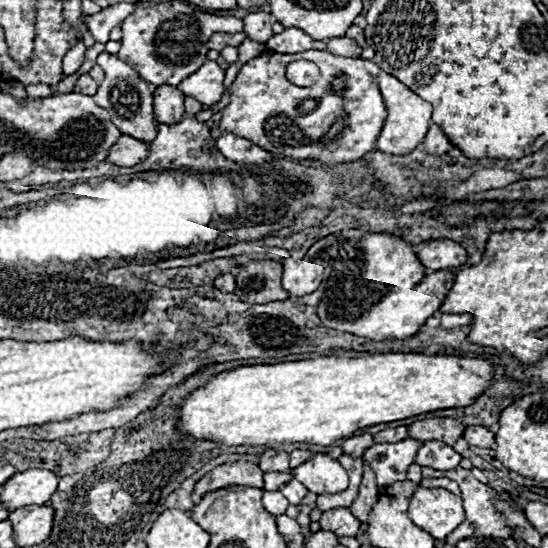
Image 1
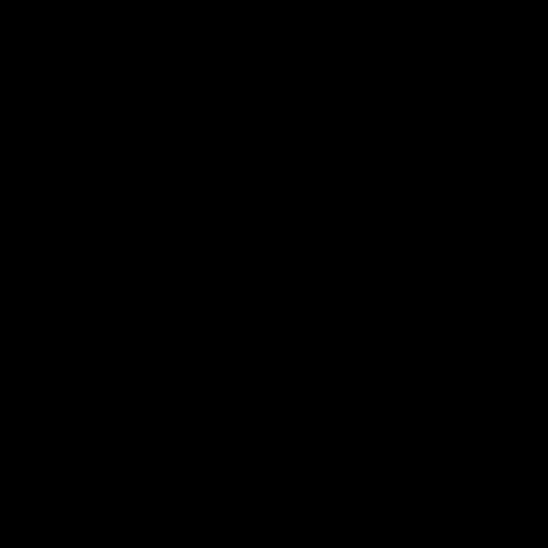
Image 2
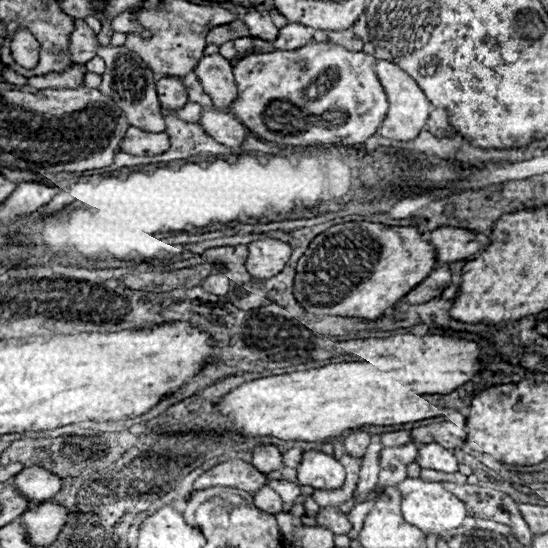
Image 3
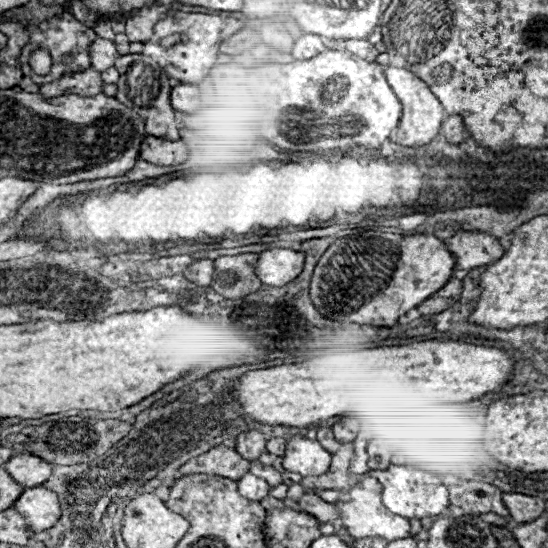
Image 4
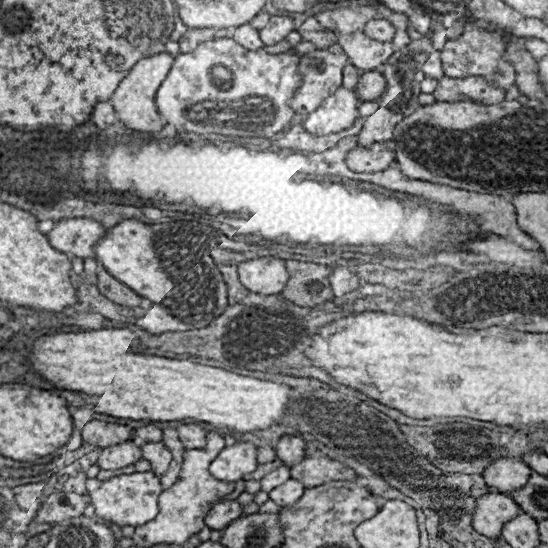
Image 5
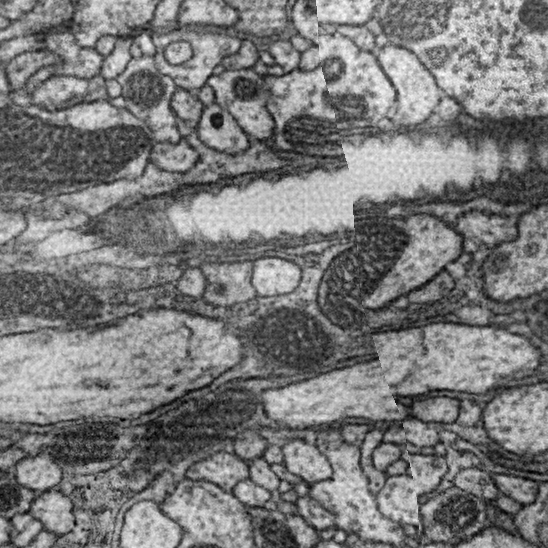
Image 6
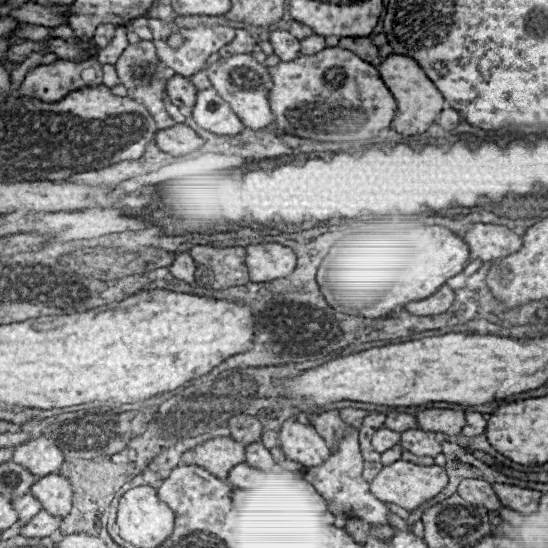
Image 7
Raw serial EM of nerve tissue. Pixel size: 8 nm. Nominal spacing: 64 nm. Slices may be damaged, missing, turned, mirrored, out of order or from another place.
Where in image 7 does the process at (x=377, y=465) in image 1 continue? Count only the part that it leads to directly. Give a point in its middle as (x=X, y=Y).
(x=385, y=439)

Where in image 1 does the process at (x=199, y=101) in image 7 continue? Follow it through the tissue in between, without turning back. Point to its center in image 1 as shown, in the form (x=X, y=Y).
(x=239, y=150)

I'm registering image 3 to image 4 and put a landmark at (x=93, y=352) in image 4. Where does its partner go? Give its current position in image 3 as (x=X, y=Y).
(x=107, y=362)

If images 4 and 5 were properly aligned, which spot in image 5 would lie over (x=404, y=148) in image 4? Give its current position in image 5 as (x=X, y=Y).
(x=151, y=138)

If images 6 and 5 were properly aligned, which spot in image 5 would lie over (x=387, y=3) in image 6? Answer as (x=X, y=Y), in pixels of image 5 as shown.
(x=165, y=6)

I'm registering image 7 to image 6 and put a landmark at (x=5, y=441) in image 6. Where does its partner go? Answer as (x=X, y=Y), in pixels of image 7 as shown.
(x=2, y=428)

